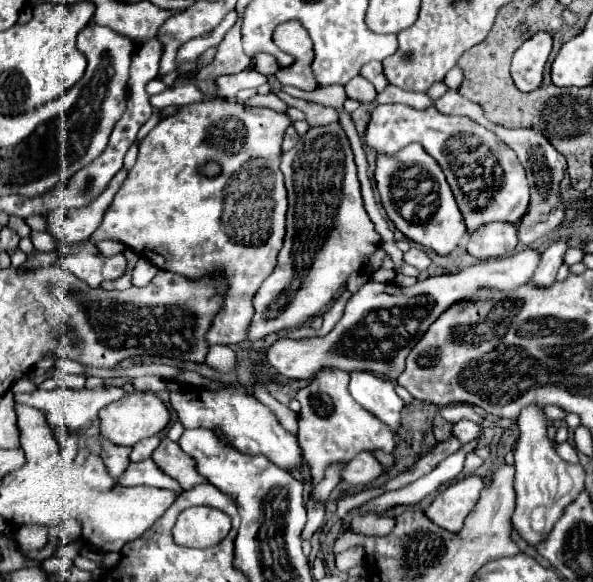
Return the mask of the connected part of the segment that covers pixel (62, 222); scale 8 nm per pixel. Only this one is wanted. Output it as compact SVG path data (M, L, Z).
M120 170L114 180L110 182L110 186L104 190L102 196L98 196L98 200L94 200L94 204L74 210L74 208L62 208L56 210L52 214L48 214L48 224L50 224L50 232L62 242L62 244L76 244L78 240L86 240L94 234L94 230L100 226L104 212L108 210L114 194L118 192L118 188L122 186L126 178L126 170Z

